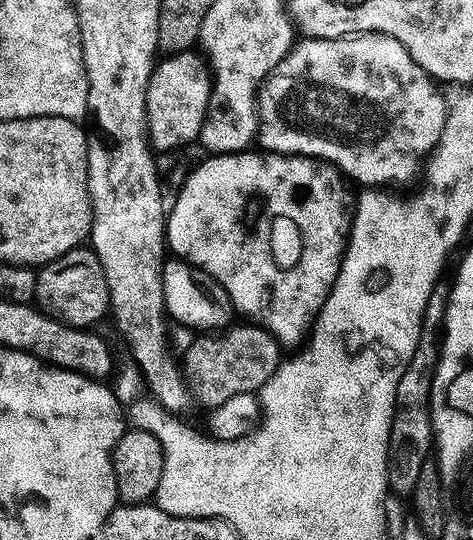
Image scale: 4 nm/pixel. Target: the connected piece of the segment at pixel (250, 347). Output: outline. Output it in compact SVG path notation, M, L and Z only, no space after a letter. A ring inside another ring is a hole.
M245 325L249 327L230 326L220 333L205 333L194 338L190 347L184 348L185 363L183 359L183 370L185 372L185 382L189 384L192 398L197 399L205 406L205 409L212 409L223 405L231 397L239 397L239 393L257 393L261 386L268 381L275 373L275 369L283 362L282 344L277 342L272 333L263 327L256 325Z

